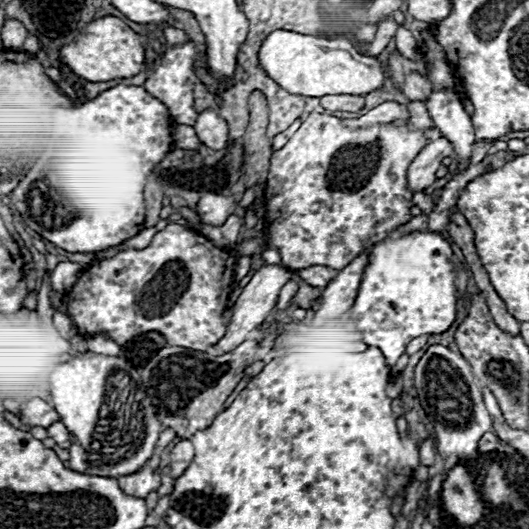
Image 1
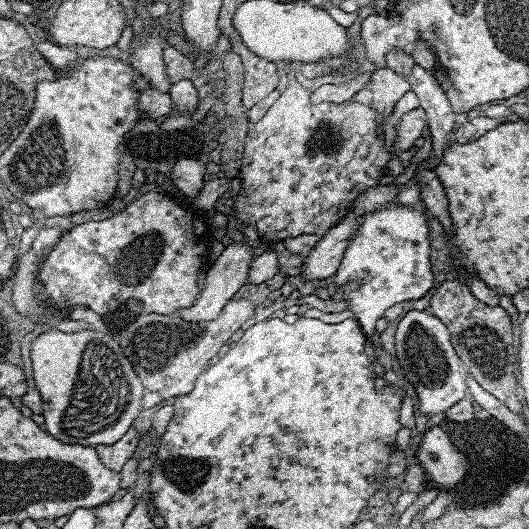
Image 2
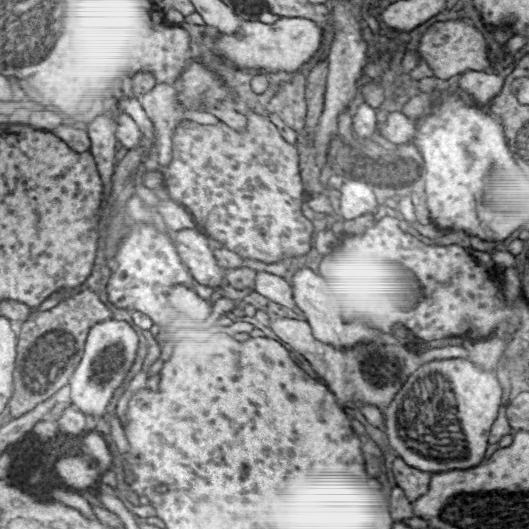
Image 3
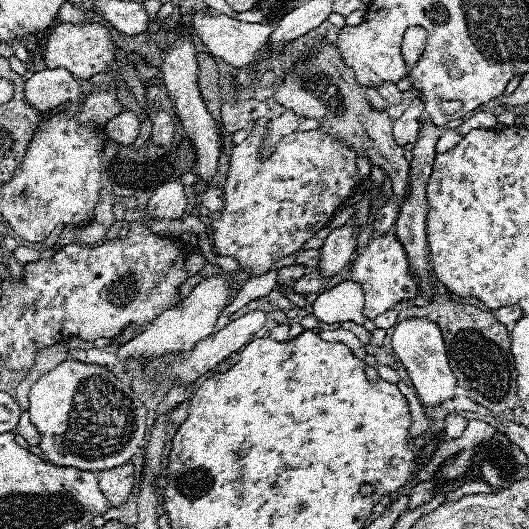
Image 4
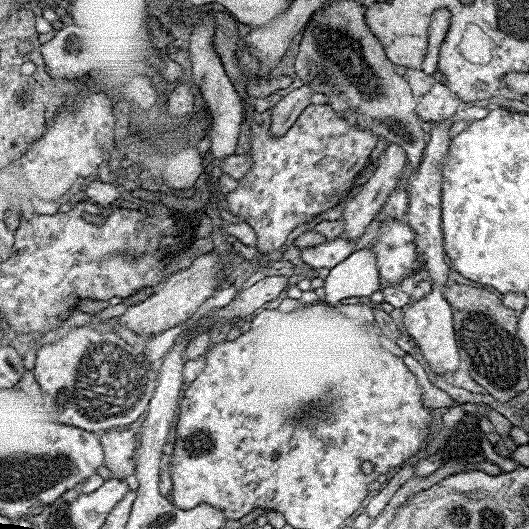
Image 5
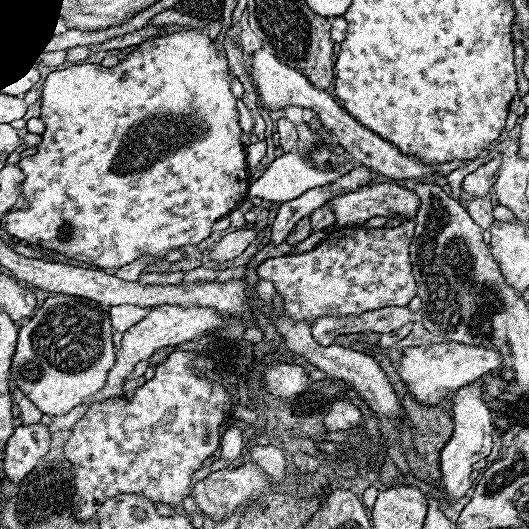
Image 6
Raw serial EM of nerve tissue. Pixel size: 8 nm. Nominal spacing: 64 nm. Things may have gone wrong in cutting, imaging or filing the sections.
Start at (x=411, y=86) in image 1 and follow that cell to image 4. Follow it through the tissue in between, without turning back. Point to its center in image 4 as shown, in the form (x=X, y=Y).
(x=390, y=91)

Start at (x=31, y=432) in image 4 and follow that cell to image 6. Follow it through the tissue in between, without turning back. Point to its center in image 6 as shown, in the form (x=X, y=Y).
(x=30, y=413)

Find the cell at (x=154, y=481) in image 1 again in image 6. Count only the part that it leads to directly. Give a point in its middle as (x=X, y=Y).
(x=8, y=295)

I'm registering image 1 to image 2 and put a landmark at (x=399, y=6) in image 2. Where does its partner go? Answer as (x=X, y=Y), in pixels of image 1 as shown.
(x=420, y=38)

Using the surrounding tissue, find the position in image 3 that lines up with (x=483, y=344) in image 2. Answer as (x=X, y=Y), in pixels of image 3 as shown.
(x=50, y=351)

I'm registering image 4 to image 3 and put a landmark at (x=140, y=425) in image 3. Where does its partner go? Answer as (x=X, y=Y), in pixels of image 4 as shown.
(x=388, y=425)

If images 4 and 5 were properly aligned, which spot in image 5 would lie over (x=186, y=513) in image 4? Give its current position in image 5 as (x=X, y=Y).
(x=187, y=478)

